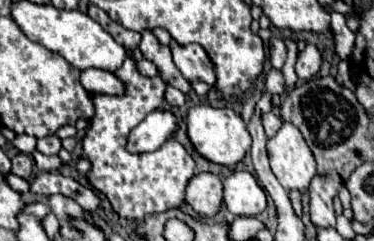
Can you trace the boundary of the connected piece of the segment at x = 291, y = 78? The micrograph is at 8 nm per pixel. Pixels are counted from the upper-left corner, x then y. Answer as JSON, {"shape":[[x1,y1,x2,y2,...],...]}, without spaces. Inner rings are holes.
{"shape":[[283,39,287,49,289,49,289,55,287,55,287,61,285,61,285,67,281,70,283,77,285,79,286,88,295,87,297,83,297,73,295,72,295,59,297,59,297,45,293,39]]}

